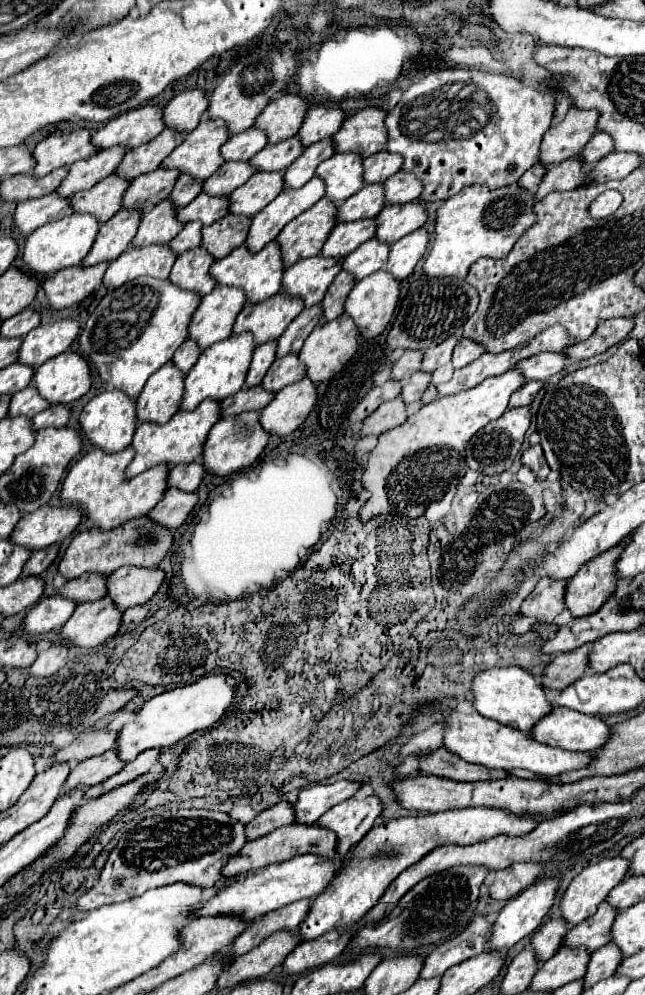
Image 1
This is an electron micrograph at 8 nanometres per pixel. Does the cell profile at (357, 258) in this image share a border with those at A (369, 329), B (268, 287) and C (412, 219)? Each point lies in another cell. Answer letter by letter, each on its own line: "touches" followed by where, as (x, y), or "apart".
A: touches (370, 274)
B: apart
C: touches (381, 241)

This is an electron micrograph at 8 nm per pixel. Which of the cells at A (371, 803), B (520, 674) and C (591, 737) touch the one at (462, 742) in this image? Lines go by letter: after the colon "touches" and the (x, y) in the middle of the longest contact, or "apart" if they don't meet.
A: apart
B: touches (501, 722)
C: touches (559, 746)

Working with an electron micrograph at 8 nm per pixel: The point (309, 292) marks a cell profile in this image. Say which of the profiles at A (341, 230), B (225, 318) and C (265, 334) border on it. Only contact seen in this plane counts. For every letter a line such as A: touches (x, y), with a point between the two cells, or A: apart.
A: touches (330, 257)
B: apart
C: touches (293, 297)

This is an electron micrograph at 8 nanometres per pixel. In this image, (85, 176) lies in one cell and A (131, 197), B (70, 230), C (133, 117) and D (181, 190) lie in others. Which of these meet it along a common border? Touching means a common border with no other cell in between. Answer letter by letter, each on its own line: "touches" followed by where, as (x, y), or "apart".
A: apart
B: apart
C: touches (113, 147)
D: apart

